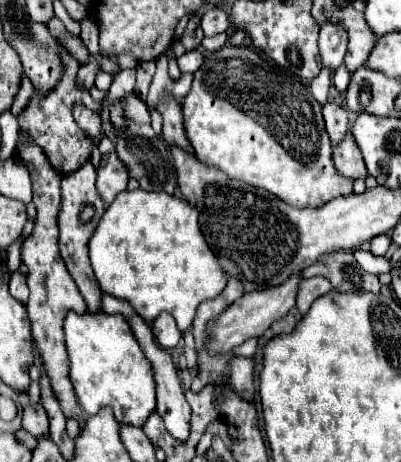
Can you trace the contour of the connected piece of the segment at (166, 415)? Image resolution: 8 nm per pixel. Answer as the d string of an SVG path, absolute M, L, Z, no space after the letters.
M104 294L102 312L108 312L108 314L124 314L126 320L130 322L132 332L136 334L136 338L138 338L144 354L148 356L148 360L152 362L152 368L154 368L154 376L156 376L156 384L158 384L158 414L160 414L160 418L164 420L166 430L168 430L178 442L188 442L188 436L190 436L190 404L188 404L186 398L184 398L184 392L182 392L182 386L180 386L180 378L178 378L178 374L176 374L176 368L174 368L174 364L172 364L172 358L156 344L150 326L132 310L132 306L128 306L128 302L120 302L120 298L110 298L108 294Z

